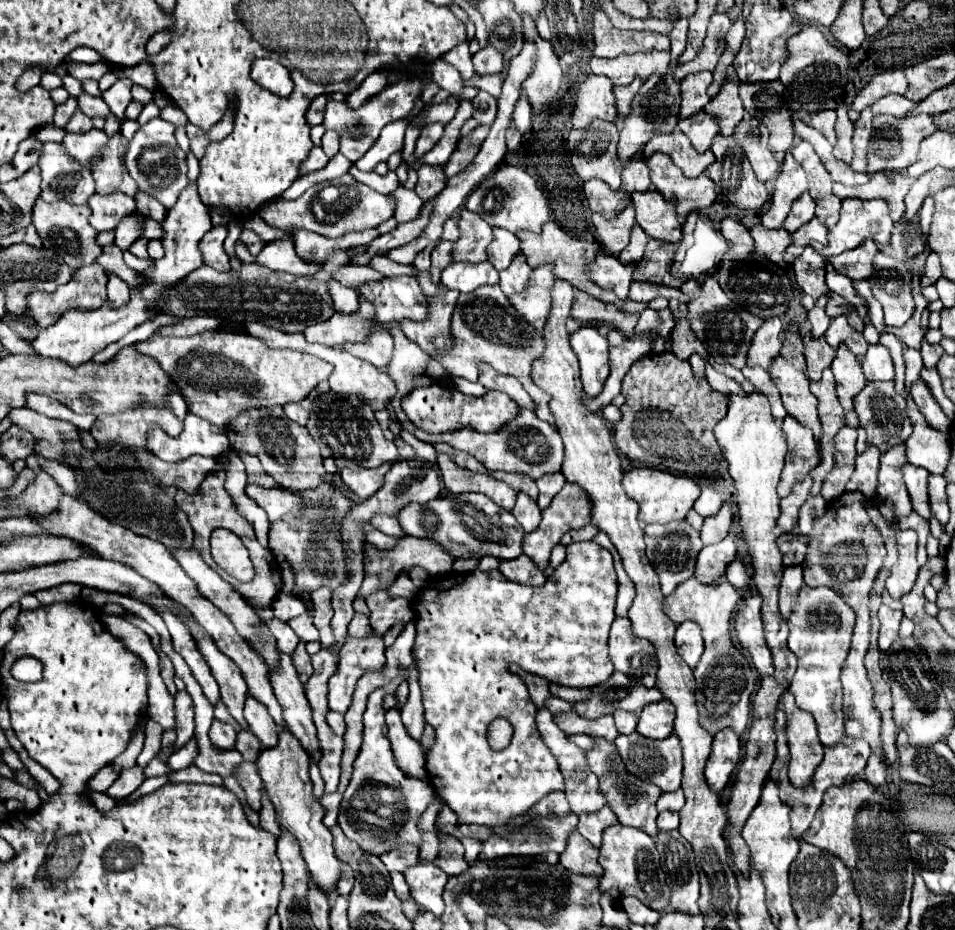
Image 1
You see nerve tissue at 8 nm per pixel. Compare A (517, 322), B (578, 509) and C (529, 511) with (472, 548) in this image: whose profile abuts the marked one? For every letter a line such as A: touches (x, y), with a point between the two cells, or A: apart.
A: apart
B: touches (521, 543)
C: touches (517, 521)

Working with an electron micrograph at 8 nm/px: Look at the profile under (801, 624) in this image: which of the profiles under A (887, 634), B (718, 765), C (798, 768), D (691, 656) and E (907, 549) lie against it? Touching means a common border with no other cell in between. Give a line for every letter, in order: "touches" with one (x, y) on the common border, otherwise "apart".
A: apart
B: apart
C: touches (810, 713)
D: apart
E: apart

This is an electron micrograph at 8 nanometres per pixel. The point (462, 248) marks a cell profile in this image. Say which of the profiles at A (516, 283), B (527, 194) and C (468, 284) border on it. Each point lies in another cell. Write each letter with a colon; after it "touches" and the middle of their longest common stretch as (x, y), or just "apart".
A: apart
B: touches (479, 216)
C: touches (469, 262)

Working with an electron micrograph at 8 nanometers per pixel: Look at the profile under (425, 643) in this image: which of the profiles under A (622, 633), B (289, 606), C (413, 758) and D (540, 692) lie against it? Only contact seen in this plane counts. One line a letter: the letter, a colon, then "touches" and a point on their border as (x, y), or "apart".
A: touches (608, 644)
B: apart
C: touches (425, 766)
D: touches (523, 681)

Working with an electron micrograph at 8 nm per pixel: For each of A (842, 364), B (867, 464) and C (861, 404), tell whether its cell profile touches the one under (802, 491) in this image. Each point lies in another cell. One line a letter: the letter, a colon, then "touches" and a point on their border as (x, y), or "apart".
A: apart
B: apart
C: apart

